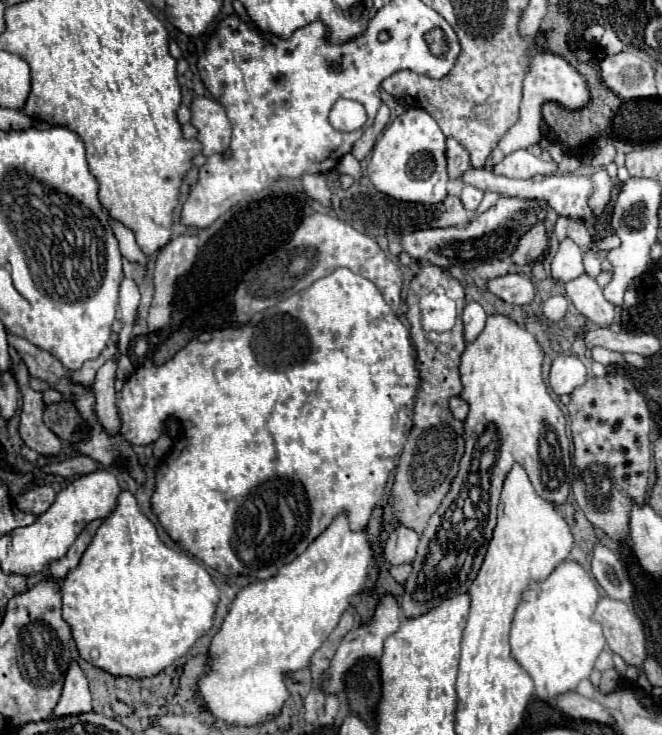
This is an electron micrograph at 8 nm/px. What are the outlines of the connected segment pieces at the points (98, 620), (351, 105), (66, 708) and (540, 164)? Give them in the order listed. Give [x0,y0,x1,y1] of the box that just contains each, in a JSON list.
[[62,489,218,679],[330,99,366,131],[54,661,92,717],[494,149,556,179]]

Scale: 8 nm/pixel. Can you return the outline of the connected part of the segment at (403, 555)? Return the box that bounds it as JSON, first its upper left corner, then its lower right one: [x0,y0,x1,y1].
[384,523,418,565]

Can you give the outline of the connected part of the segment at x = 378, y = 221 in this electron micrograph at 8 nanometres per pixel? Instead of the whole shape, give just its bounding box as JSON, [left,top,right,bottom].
[328,181,470,237]

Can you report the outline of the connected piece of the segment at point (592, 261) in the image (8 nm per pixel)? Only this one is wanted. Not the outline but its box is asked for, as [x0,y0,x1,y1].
[584,253,606,277]

